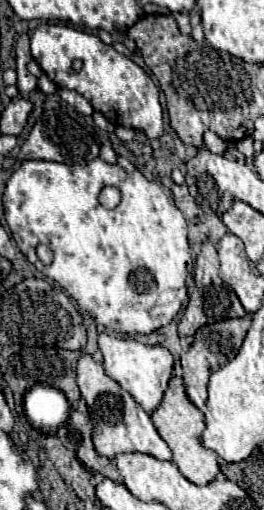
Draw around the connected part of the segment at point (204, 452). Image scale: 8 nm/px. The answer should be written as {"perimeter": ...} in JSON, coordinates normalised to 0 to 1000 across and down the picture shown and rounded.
{"perimeter":[[[682,739],[644,743],[644,755],[629,763],[614,790],[576,810],[576,825],[583,825],[583,837],[598,841],[598,849],[614,853],[614,861],[629,861],[636,876],[652,880],[659,908],[674,912],[682,927],[712,943],[727,943],[742,951],[788,951],[795,943],[811,943],[811,935],[833,927],[826,892],[795,880],[773,880],[773,873],[758,865],[765,845],[773,845],[773,810],[712,782],[712,775],[697,767],[697,751]]]}

